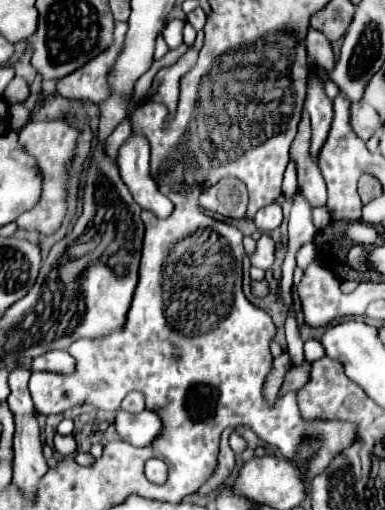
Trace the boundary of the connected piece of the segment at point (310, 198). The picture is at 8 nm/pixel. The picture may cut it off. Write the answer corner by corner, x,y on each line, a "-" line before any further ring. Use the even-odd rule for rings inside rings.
303,110
299,132
291,144
291,160
295,162
295,168
297,168
299,190
301,194
305,194
305,200
309,202
309,206
315,208
315,206
325,206
327,190
325,190
325,180
309,154
309,138
311,138
309,114
307,110

